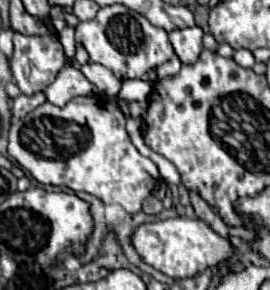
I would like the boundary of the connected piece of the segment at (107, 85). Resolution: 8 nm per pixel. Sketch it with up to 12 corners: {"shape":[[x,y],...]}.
{"shape":[[90,62],[76,66],[98,88],[100,96],[116,102],[120,80],[108,68]]}

